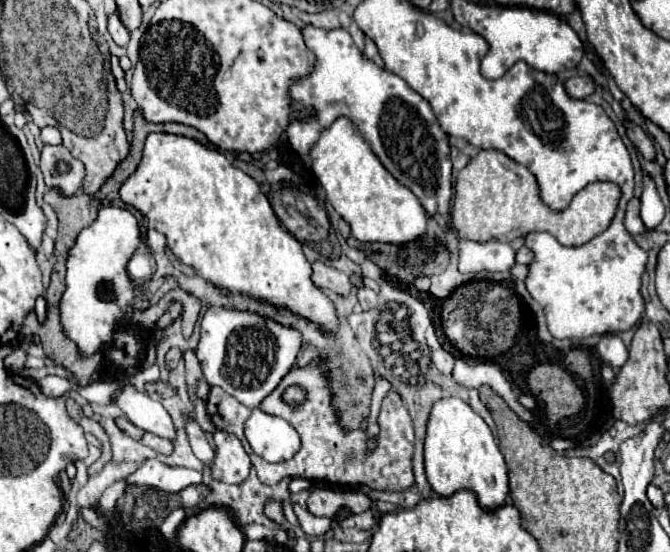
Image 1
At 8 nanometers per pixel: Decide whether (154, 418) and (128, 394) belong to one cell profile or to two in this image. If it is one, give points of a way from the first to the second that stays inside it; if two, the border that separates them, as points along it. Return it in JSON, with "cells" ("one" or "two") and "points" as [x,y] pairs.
{"cells":"one","points":[[140,409]]}

